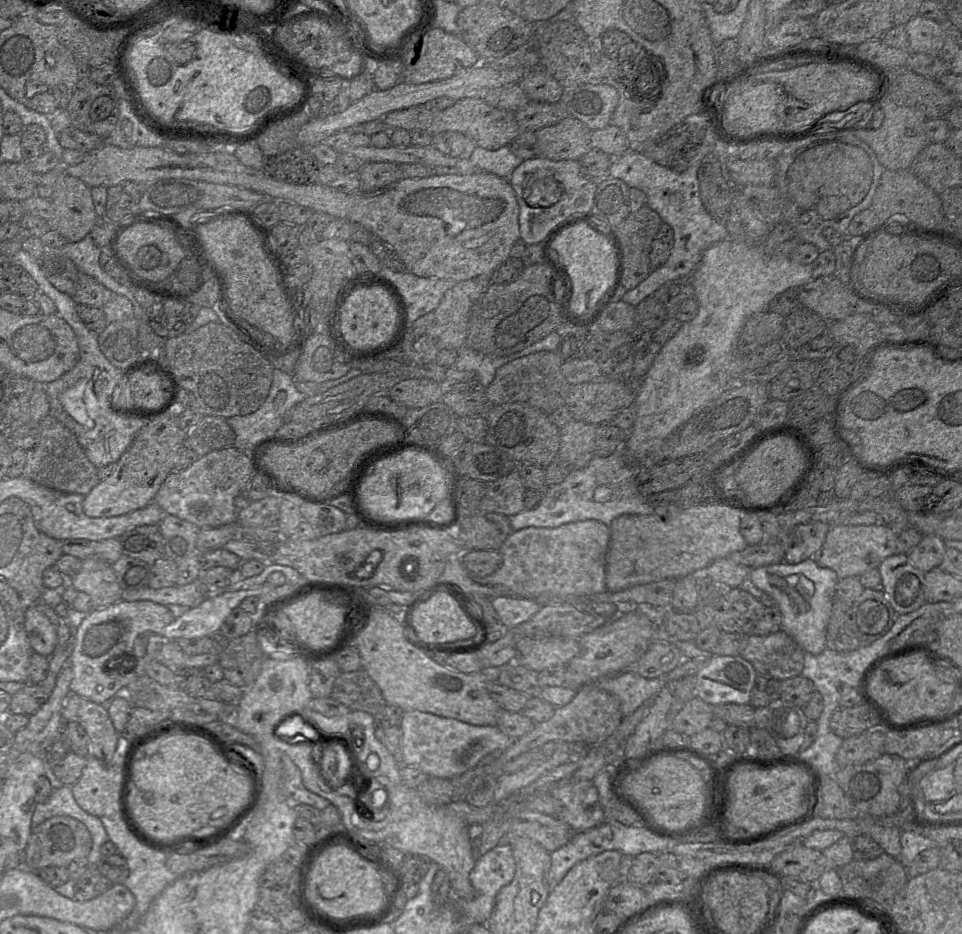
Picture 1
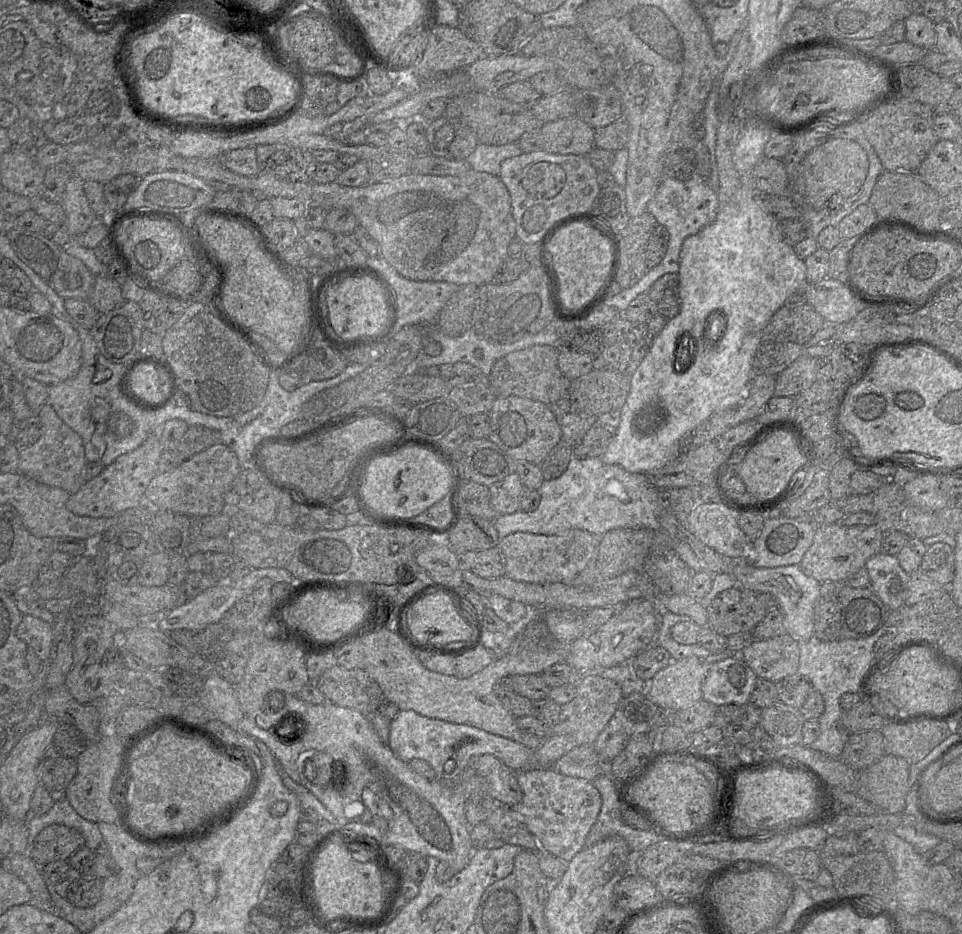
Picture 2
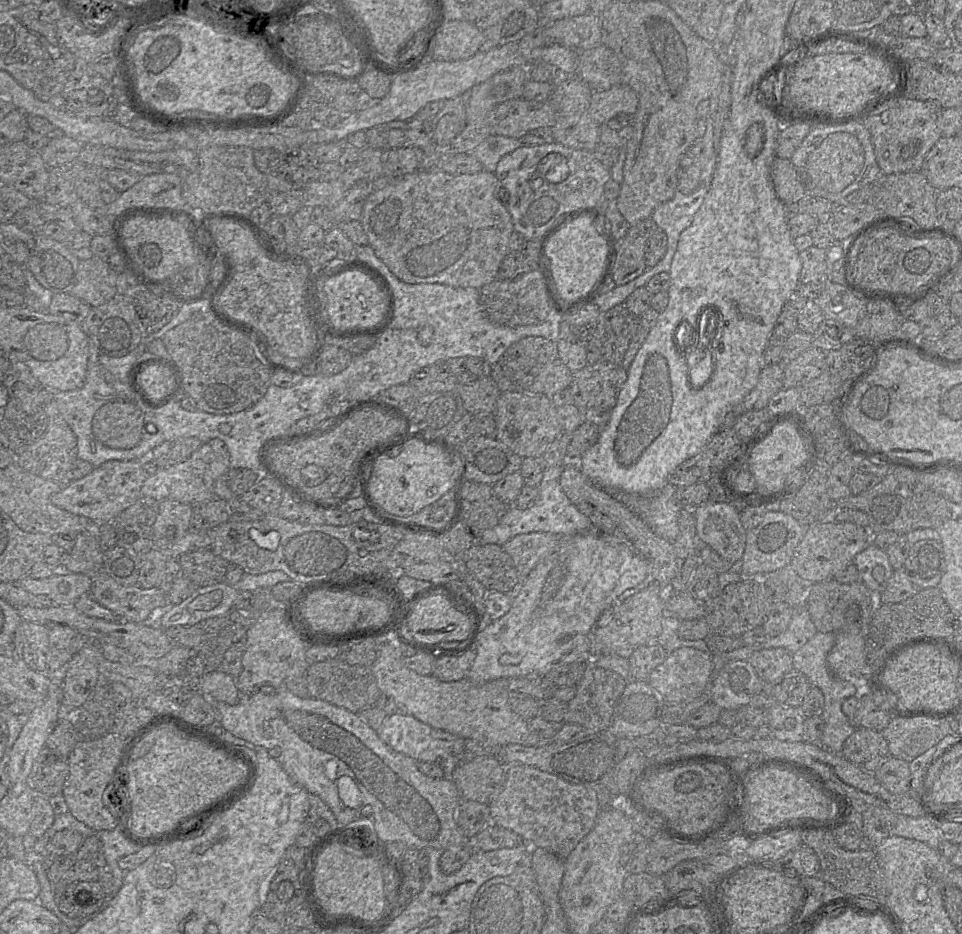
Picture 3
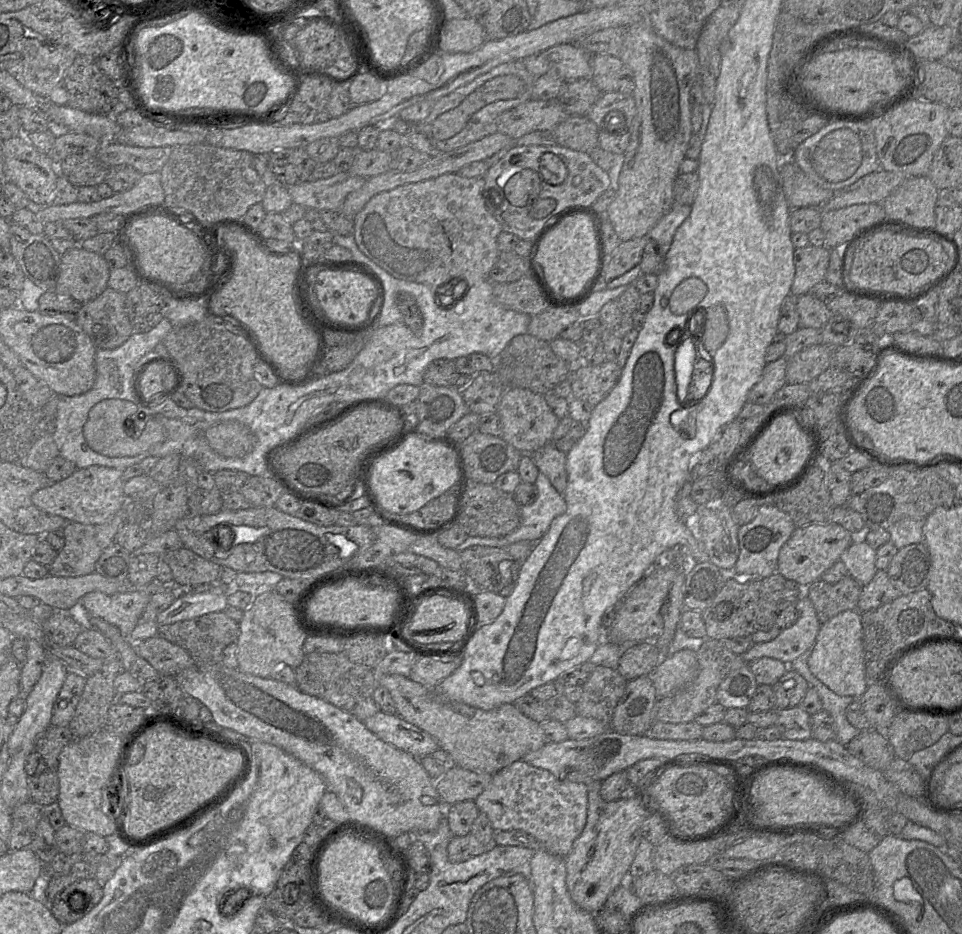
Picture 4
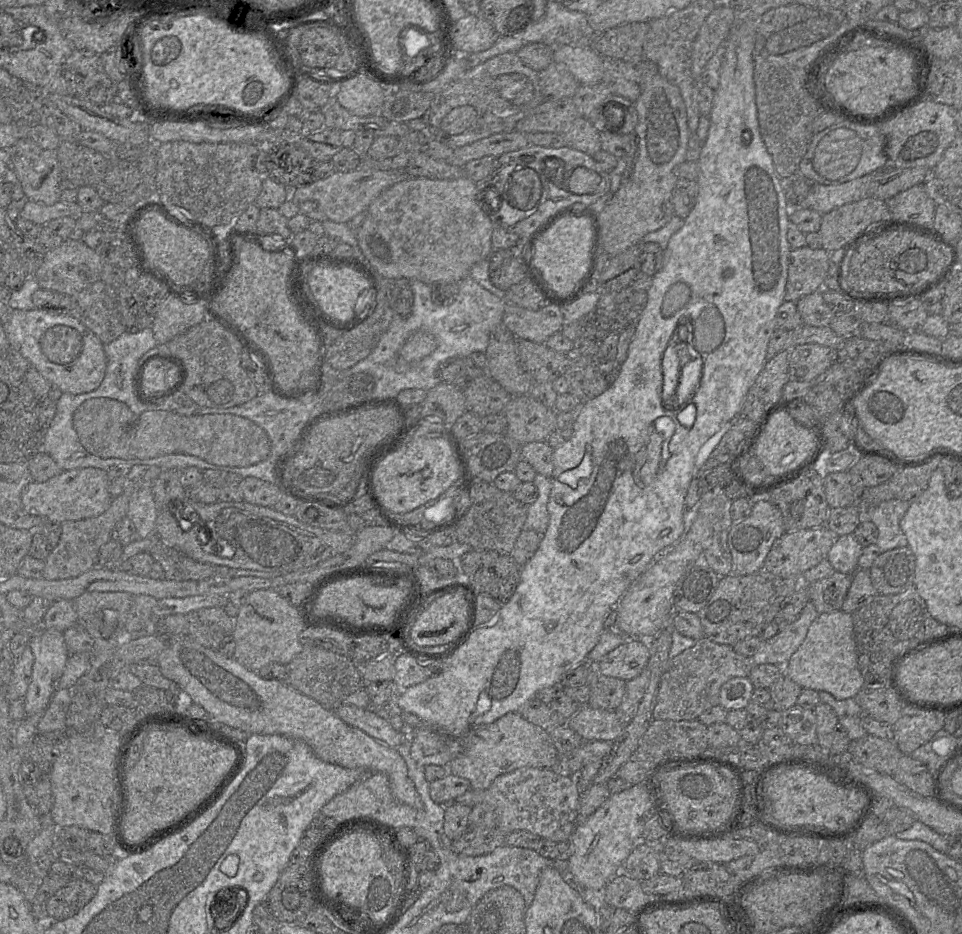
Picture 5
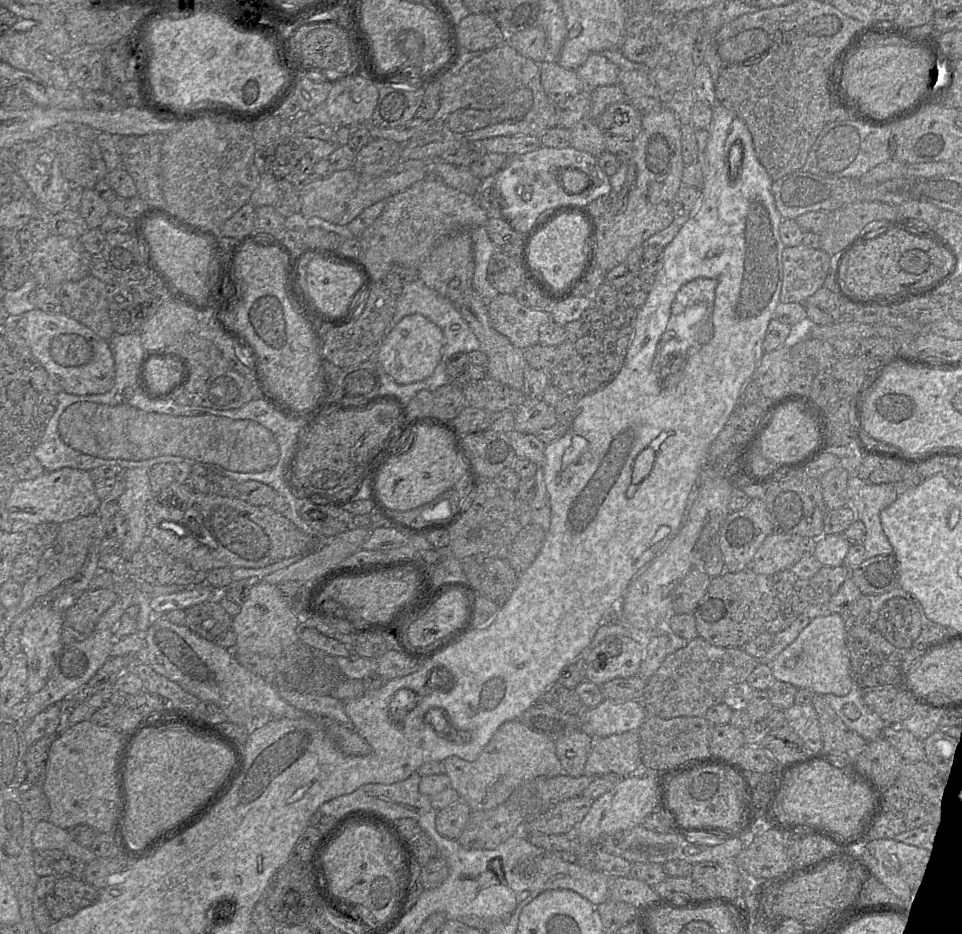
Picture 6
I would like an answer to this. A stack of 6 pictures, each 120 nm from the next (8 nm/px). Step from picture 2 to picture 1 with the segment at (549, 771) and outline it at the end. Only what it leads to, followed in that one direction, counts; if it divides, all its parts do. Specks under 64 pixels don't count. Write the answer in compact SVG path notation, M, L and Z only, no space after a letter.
M562 779L550 788L549 793L562 803L558 819L569 824L575 832L583 832L605 822L598 790L591 780Z

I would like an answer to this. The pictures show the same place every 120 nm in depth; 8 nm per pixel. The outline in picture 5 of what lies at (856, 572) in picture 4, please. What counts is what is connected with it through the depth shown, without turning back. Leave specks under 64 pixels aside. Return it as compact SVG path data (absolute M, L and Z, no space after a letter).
M853 534L842 535L831 547L826 559L835 571L853 575L858 569L858 559L862 549L862 545Z

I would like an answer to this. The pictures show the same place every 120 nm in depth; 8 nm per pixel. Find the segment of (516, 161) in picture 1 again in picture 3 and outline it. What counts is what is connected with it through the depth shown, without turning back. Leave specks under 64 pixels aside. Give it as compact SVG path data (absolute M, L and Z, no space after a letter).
M489 135L471 153L482 163L483 170L494 173L500 159L521 146L520 139Z

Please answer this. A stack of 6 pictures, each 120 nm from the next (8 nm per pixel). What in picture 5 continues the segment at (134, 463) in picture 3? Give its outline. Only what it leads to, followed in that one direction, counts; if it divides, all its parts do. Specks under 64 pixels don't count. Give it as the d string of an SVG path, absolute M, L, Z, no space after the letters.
M94 467L64 470L44 482L28 483L21 492L21 502L27 513L44 517L52 523L94 518L104 513L112 502L109 483L107 470Z

